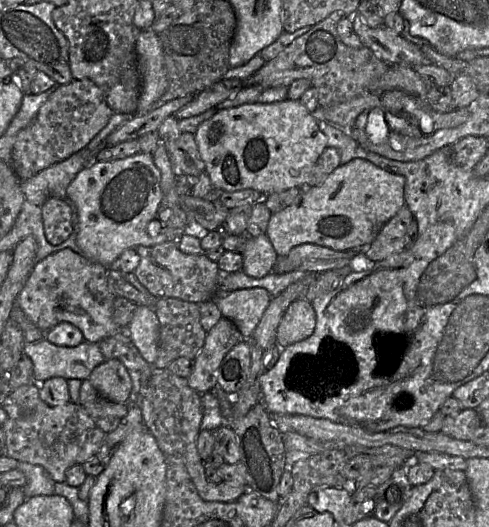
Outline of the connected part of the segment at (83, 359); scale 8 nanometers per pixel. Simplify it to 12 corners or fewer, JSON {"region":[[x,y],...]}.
{"region":[[25,343],[33,382],[87,380],[105,360],[98,343]]}

